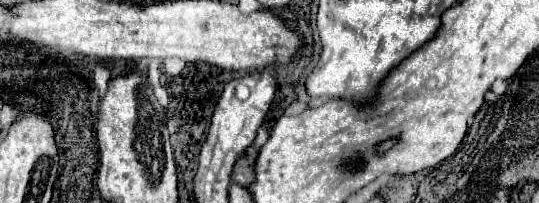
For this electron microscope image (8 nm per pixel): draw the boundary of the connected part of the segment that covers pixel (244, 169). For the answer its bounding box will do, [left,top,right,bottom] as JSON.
[232,146,258,186]

